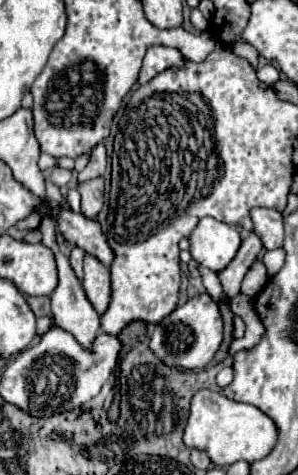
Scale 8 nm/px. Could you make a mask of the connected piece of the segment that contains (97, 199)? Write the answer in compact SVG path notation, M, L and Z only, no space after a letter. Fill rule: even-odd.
M104 177L90 179L78 185L82 195L82 215L98 215L104 205Z

